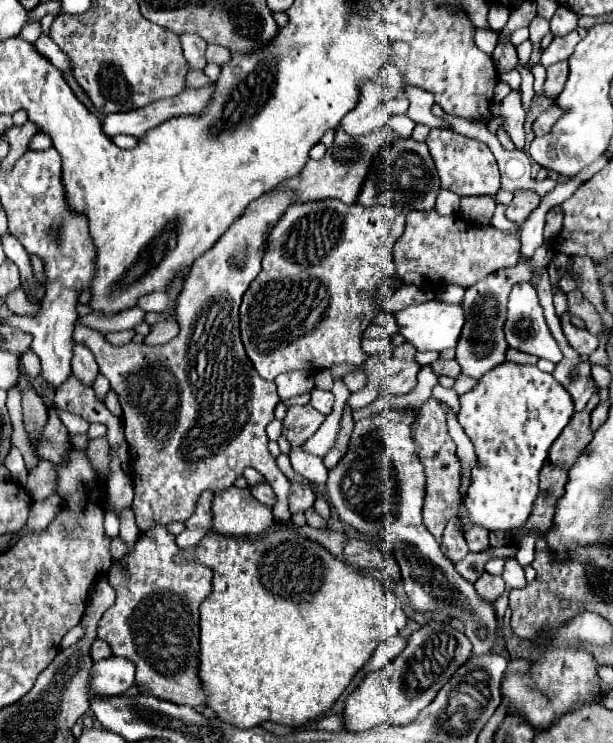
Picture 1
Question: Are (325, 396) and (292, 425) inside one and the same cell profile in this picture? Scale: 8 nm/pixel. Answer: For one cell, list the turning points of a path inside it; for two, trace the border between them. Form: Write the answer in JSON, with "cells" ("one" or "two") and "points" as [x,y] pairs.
{"cells":"two","points":[[309,404],[312,407],[314,407],[316,411],[319,411],[320,413],[322,413],[322,415],[326,416]]}

